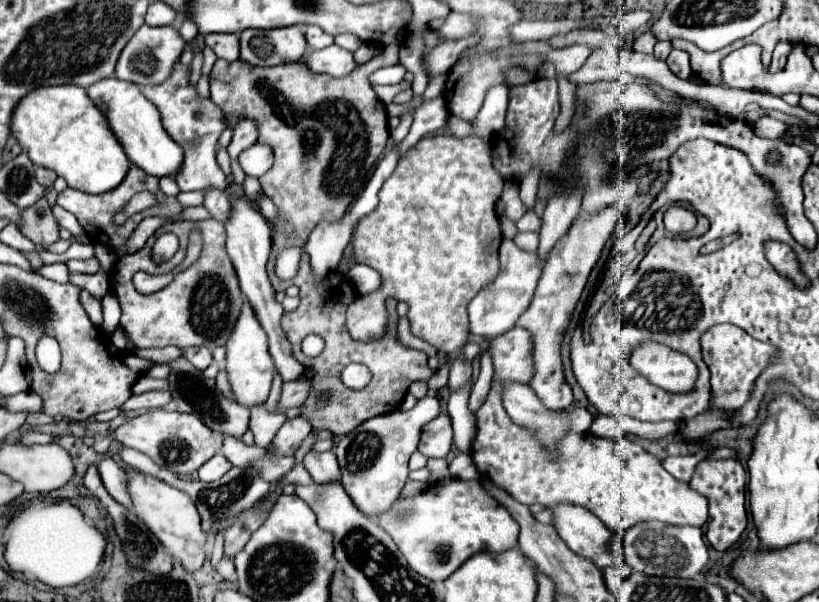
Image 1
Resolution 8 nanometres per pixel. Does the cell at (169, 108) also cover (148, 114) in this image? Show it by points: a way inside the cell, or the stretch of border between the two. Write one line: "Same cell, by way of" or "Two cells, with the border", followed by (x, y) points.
Two cells, with the border (141, 86), (144, 95), (158, 108), (163, 128), (183, 149), (183, 161), (174, 178)

